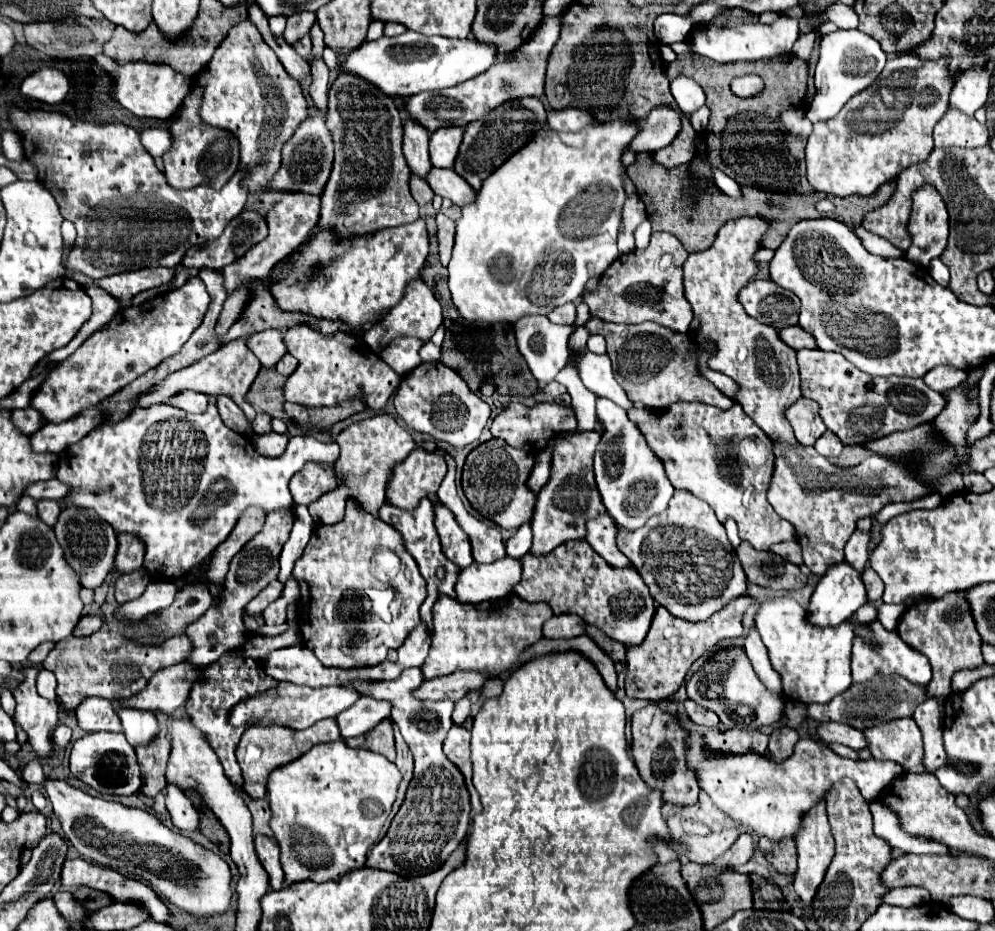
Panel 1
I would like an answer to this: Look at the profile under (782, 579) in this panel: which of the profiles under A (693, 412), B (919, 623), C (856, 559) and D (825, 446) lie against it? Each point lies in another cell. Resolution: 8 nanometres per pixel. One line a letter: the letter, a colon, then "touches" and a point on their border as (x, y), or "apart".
A: touches (754, 547)
B: apart
C: apart
D: apart

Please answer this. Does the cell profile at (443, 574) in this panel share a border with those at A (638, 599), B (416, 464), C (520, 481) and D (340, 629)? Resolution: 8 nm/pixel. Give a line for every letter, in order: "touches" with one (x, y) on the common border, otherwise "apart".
A: apart
B: touches (403, 507)
C: apart
D: touches (412, 557)

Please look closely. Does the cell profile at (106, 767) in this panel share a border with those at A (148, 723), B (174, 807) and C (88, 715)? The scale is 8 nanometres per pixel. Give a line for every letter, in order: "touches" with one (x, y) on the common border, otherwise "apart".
A: touches (127, 741)
B: apart
C: touches (105, 730)

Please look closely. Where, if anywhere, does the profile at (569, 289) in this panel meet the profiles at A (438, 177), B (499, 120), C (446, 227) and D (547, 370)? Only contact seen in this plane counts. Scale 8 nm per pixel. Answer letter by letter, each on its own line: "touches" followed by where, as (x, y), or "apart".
A: touches (472, 202)
B: touches (515, 153)
C: touches (453, 244)
D: touches (528, 315)

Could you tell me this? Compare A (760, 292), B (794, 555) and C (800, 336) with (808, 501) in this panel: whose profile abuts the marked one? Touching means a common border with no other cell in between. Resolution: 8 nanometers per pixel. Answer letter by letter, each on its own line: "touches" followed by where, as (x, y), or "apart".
A: touches (744, 307)
B: touches (801, 550)
C: touches (786, 342)

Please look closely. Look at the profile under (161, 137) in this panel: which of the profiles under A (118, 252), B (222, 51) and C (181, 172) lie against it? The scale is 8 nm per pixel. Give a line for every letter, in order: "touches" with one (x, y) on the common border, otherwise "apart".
A: touches (144, 146)
B: apart
C: touches (173, 143)

